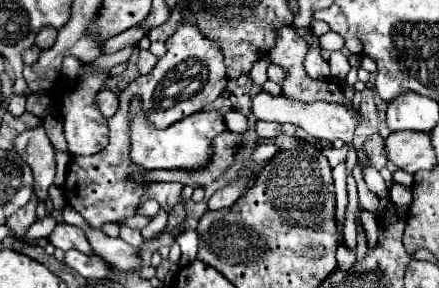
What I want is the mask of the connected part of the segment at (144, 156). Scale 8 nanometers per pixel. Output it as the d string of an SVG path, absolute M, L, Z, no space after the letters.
M133 98L129 102L129 128L131 128L131 162L137 168L145 170L157 170L157 168L199 168L209 162L211 156L211 140L225 130L223 114L219 112L195 112L193 116L179 120L177 124L171 124L169 128L161 130L149 122L145 116L143 104L139 98Z

